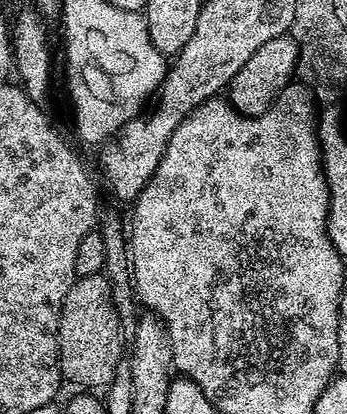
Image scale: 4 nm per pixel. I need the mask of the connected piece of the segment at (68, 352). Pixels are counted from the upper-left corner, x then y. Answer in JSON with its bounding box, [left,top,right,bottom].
[58,274,124,390]

